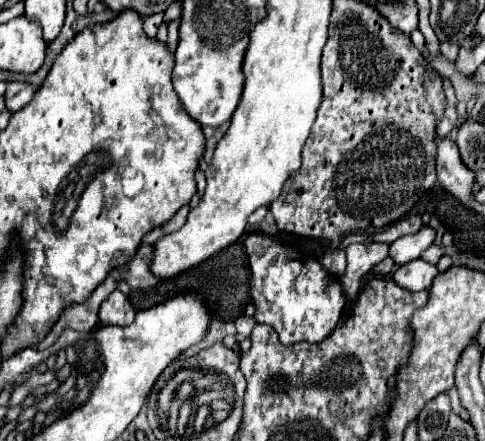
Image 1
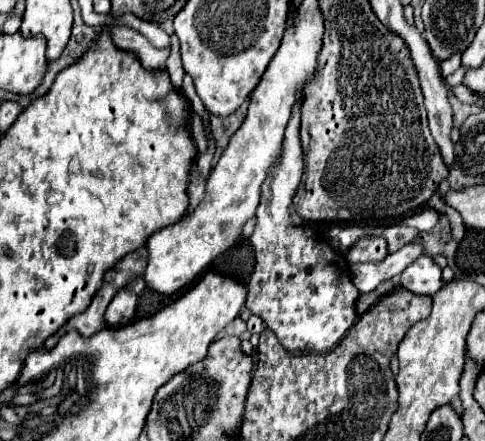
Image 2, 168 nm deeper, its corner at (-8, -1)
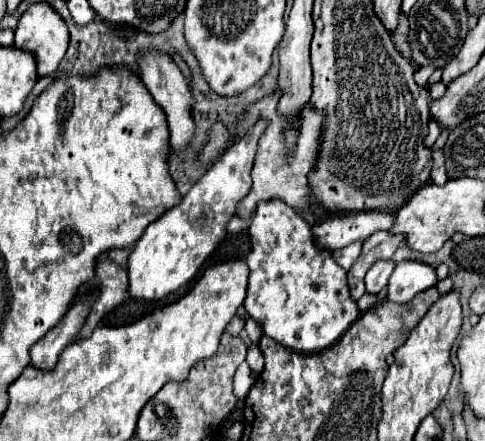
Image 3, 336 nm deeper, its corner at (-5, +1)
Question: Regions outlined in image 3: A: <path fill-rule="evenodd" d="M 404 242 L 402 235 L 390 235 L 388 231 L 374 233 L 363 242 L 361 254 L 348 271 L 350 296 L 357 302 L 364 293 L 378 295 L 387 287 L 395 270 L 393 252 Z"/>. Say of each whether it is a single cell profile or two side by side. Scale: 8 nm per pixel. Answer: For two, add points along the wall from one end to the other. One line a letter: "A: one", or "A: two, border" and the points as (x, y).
A: two, border (391, 260), (377, 260), (366, 271), (363, 277), (364, 289), (366, 291)

